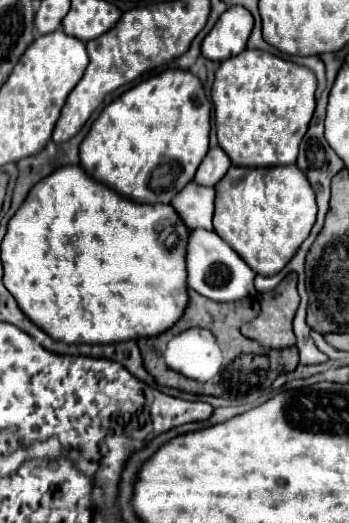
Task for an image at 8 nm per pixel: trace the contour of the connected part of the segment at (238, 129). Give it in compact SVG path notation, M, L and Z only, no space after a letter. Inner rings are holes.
M243 50L241 54L223 60L215 72L215 82L211 88L219 146L227 152L235 166L255 168L295 164L299 144L315 110L315 88L317 80L309 68L281 60L269 52Z

